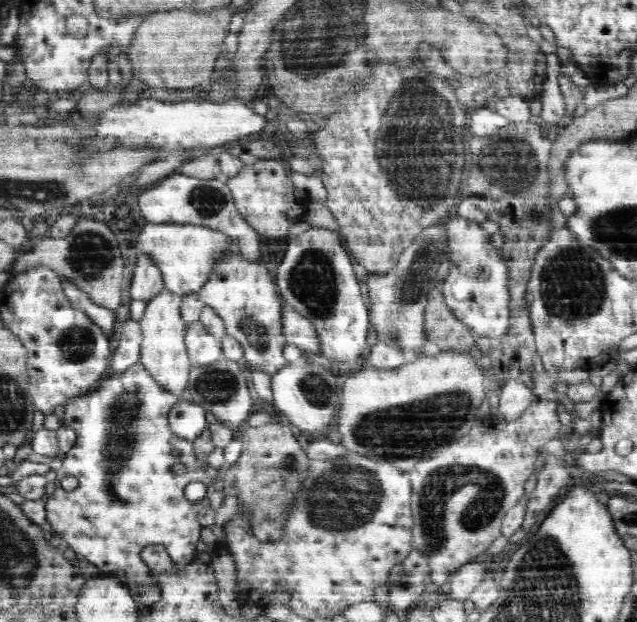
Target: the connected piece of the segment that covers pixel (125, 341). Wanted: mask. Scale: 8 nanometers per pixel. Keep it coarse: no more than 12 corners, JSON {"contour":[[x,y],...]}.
{"contour":[[127,321],[112,353],[111,373],[120,374],[140,362],[142,330]]}

